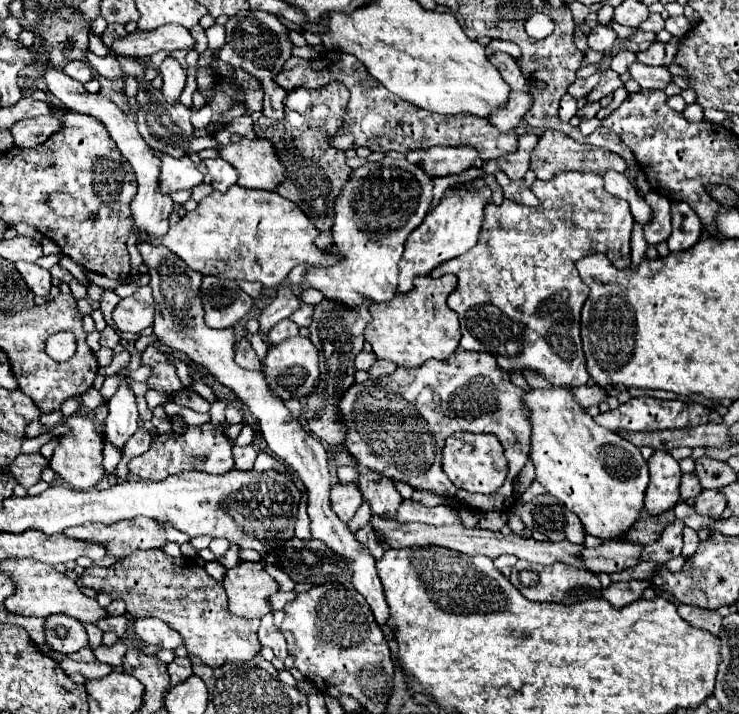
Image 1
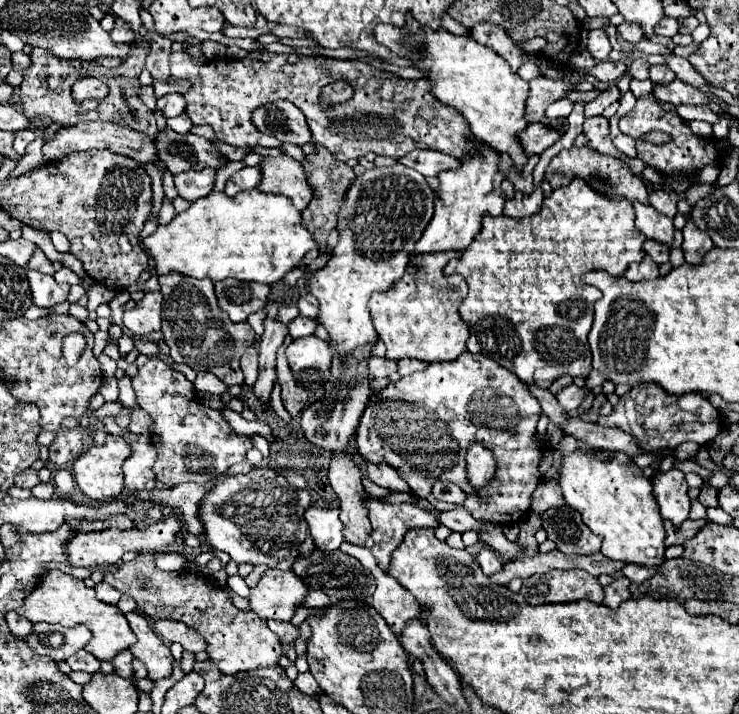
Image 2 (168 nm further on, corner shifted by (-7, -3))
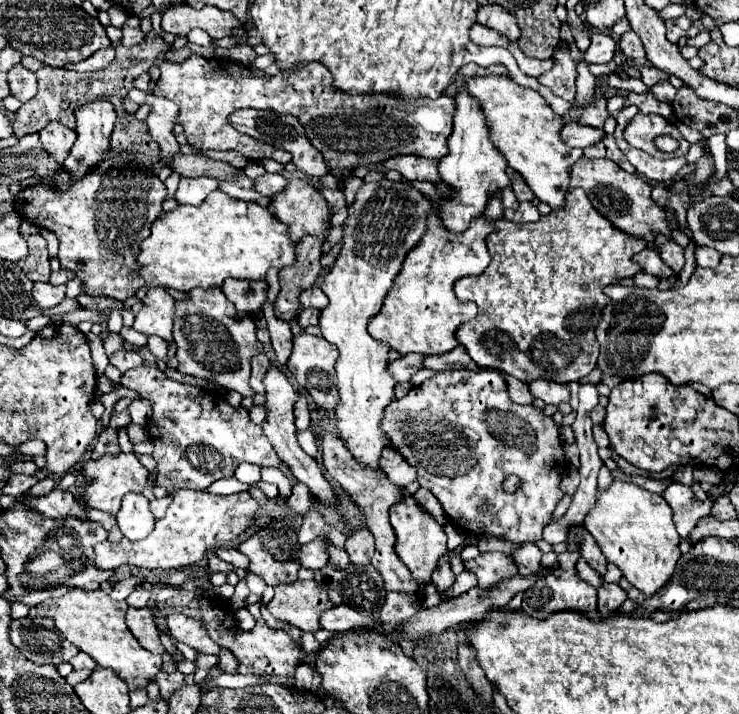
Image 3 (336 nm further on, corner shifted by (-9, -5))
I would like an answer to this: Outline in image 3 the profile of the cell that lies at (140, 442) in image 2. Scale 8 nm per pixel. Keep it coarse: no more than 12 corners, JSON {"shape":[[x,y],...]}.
{"shape":[[127,494],[117,526],[129,540],[143,540],[155,526],[149,500]]}

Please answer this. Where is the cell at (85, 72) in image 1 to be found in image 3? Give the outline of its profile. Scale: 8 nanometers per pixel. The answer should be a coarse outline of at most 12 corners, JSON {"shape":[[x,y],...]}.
{"shape":[[99,98],[75,112],[77,140],[63,162],[73,180],[99,166],[115,124]]}

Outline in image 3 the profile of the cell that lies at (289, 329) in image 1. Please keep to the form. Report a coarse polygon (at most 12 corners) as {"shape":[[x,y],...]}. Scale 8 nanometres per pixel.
{"shape":[[305,308],[299,314],[299,326],[319,322],[317,308]]}

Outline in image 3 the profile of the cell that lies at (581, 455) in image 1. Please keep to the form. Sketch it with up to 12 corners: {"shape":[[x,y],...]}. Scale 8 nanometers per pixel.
{"shape":[[613,482],[585,528],[645,598],[681,558],[661,494]]}

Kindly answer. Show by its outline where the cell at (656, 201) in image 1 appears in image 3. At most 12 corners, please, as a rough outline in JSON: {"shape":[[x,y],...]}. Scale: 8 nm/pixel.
{"shape":[[655,250],[637,254],[643,272],[667,280],[671,268],[663,264]]}

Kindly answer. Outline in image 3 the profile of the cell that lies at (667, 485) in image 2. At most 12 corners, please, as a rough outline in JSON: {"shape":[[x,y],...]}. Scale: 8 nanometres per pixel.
{"shape":[[669,484],[663,498],[675,512],[681,538],[711,516],[711,500],[699,500],[685,484]]}

